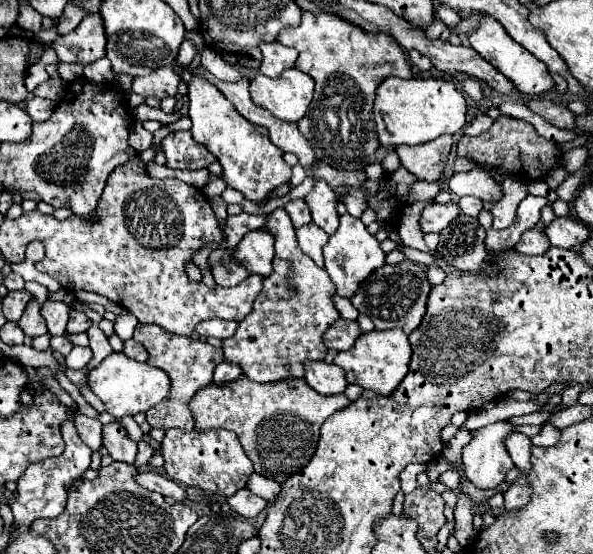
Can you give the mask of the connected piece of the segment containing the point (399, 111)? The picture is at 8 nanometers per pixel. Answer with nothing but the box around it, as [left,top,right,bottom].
[375,78,467,146]

